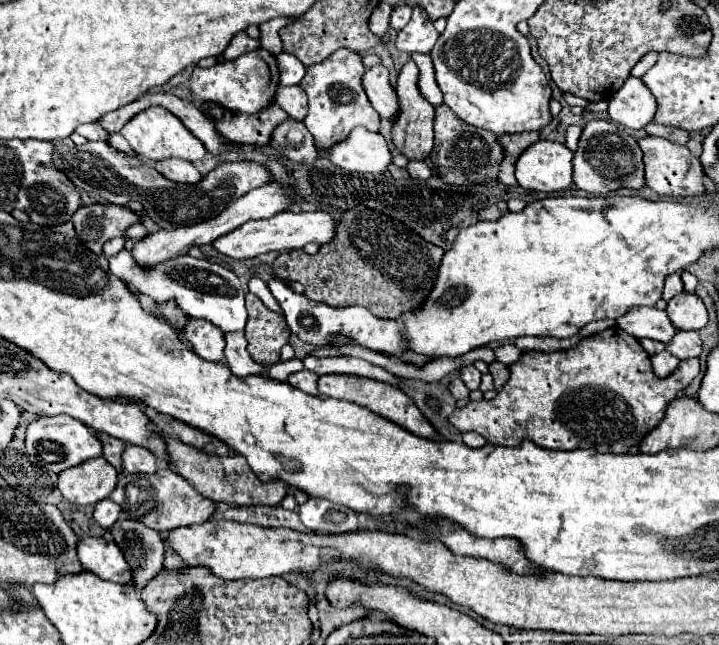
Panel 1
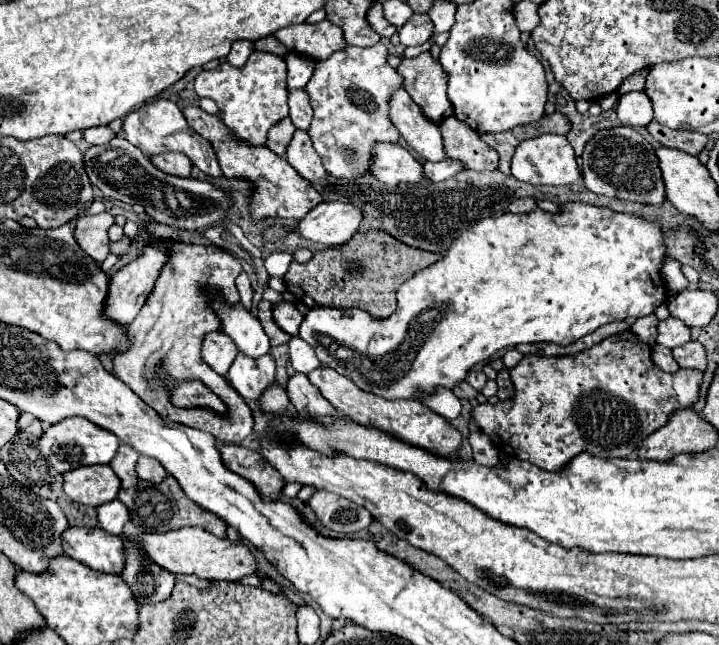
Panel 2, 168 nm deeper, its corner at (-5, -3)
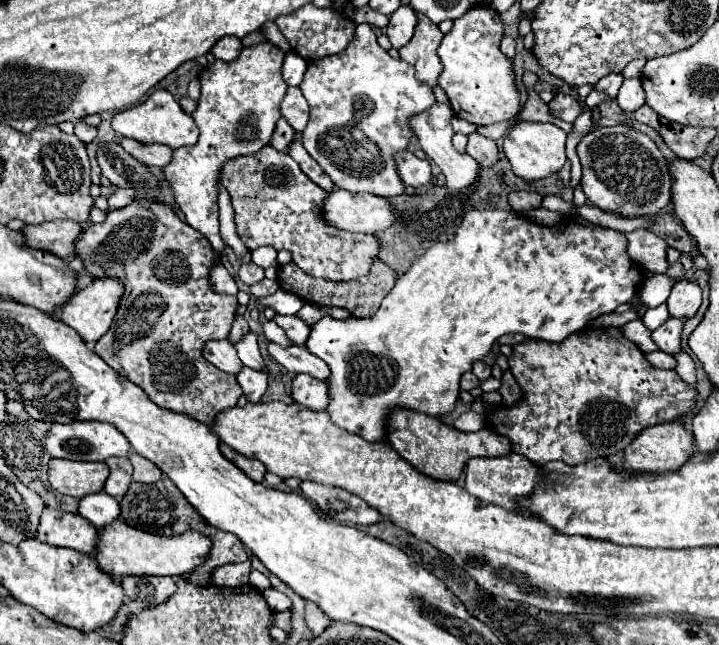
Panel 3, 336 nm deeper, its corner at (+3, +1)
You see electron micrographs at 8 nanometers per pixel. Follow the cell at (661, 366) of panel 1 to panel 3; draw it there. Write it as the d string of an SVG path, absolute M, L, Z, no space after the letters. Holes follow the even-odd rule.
M654 351L654 353L646 353L646 359L650 361L652 367L658 367L658 369L674 369L676 367L676 361L672 355L664 353L664 351Z

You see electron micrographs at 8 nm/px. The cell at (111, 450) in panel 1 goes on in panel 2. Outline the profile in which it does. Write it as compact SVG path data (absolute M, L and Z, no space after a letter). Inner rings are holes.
M120 445L116 457L110 461L110 467L120 477L124 489L134 487L140 481L138 475L136 475L136 469L134 469L136 461L138 461L138 453L132 447L128 447L128 445Z

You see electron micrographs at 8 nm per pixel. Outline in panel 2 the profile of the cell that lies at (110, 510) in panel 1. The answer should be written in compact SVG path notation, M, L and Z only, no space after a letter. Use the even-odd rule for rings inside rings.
M112 499L104 505L98 507L98 523L104 531L112 533L112 535L120 535L124 523L130 519L128 509L124 503L120 503L118 499Z

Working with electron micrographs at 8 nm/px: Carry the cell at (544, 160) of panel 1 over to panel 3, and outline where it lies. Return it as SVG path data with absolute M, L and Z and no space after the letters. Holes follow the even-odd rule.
M516 123L506 139L504 139L504 155L512 165L512 171L526 181L534 179L544 179L548 175L554 175L562 169L566 163L566 153L564 153L564 141L566 133L556 127L554 123Z

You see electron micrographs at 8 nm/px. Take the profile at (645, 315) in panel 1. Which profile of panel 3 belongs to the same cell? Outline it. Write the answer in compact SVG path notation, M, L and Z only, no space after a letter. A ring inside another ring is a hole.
M670 317L666 323L662 323L656 331L652 331L654 343L664 351L664 353L678 353L680 351L680 337L682 337L684 321Z

